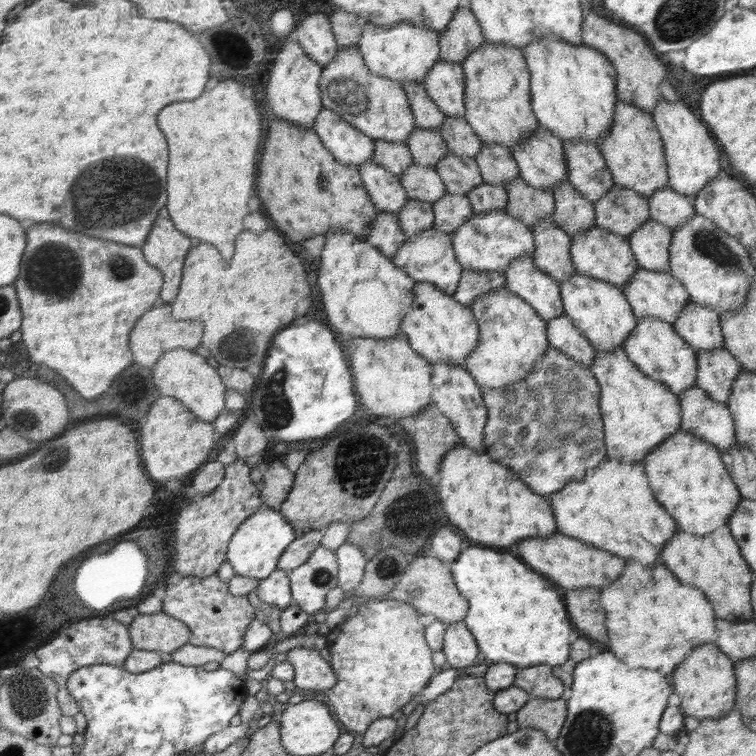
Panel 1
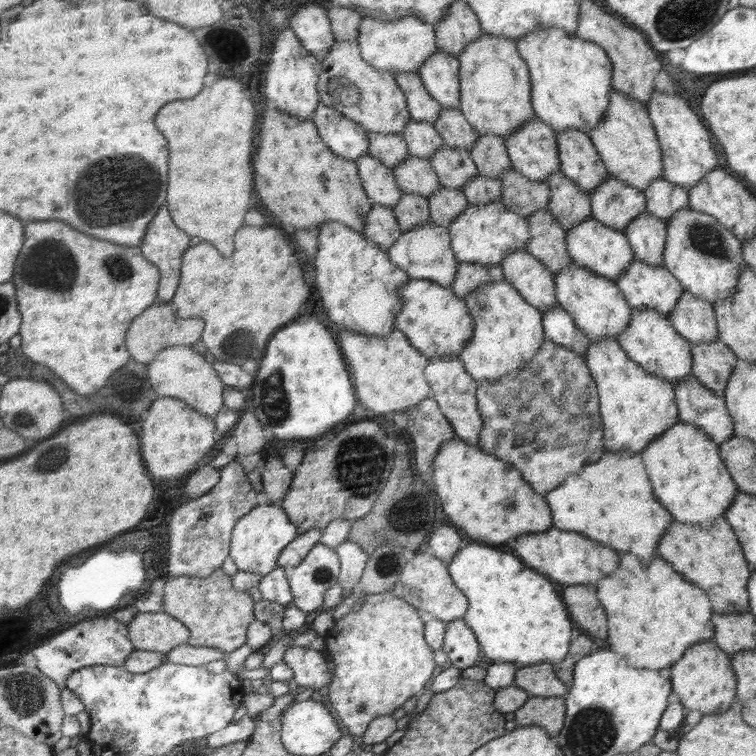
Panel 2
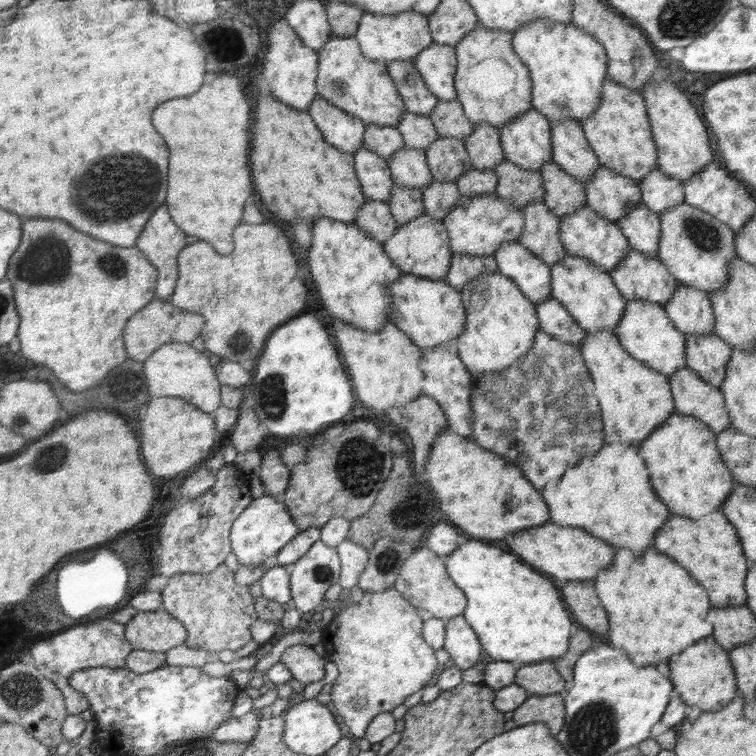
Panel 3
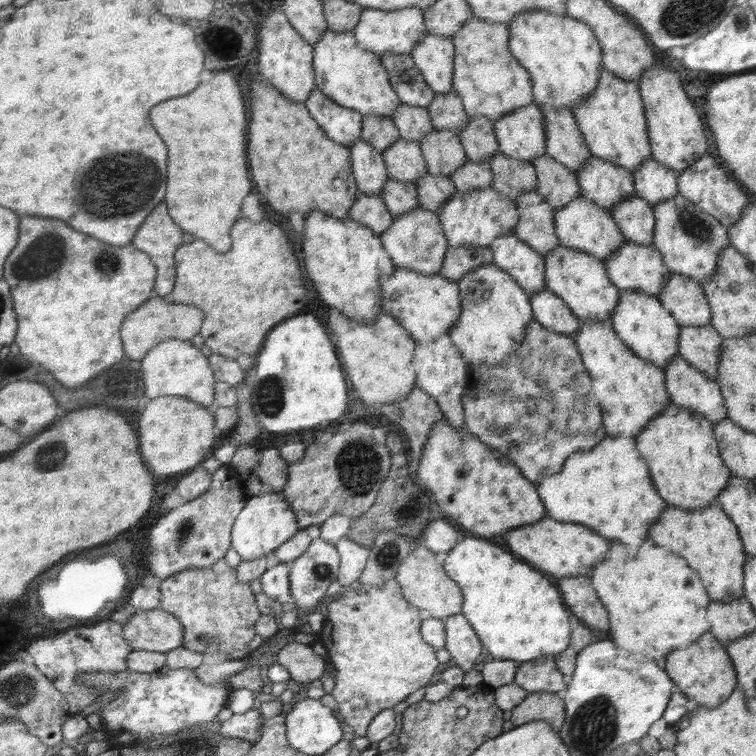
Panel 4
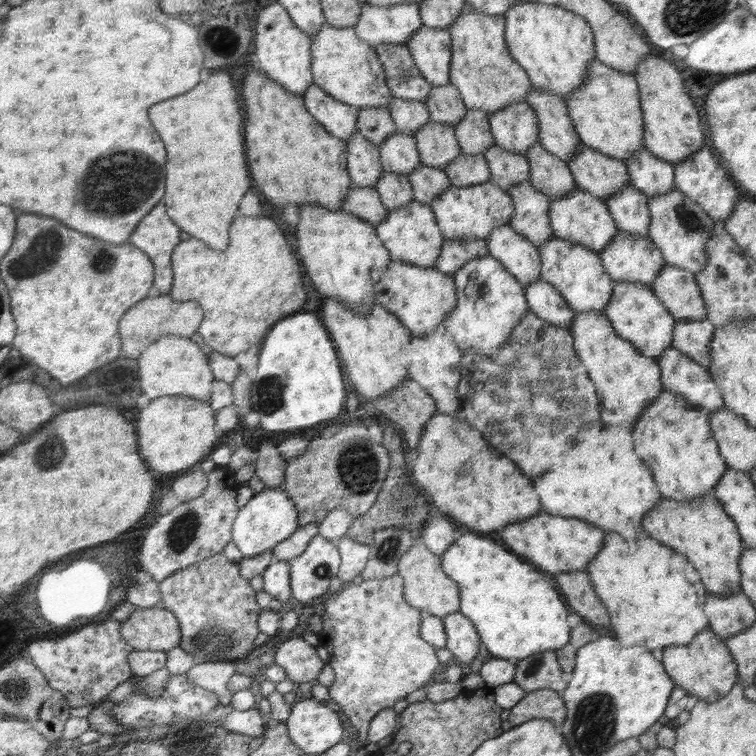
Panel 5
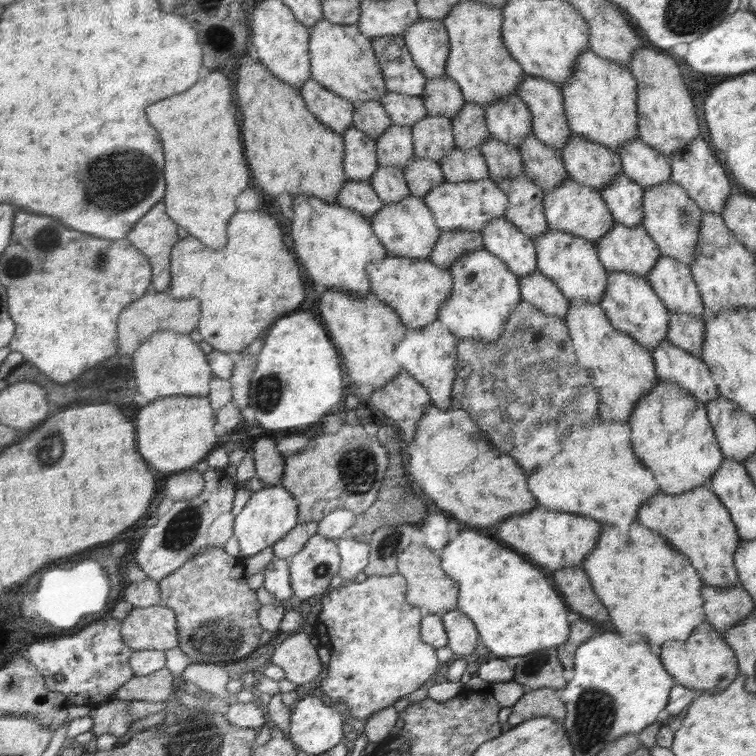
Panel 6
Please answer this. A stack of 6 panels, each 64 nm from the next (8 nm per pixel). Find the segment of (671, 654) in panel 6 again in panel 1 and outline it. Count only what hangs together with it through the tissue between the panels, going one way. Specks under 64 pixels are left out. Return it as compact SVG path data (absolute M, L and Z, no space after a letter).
M717 643L703 644L688 654L688 664L680 664L680 672L676 672L673 687L675 693L682 698L679 707L686 716L702 719L724 719L734 706L736 692L735 663Z

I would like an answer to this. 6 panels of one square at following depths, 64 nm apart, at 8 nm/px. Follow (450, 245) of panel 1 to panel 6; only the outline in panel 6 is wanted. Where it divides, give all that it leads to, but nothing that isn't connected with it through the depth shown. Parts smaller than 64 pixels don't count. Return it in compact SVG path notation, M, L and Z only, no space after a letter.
M412 194L401 201L392 204L384 204L384 208L378 212L375 218L370 220L375 235L385 245L387 252L394 256L408 257L418 260L430 260L436 242L442 234L442 229L436 223L435 215L423 198Z

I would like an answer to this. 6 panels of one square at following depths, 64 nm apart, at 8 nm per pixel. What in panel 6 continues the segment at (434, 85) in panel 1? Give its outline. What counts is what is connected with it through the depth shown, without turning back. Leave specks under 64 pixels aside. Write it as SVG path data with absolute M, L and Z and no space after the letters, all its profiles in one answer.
M420 19L404 35L413 64L427 79L443 79L447 75L450 34L443 22Z

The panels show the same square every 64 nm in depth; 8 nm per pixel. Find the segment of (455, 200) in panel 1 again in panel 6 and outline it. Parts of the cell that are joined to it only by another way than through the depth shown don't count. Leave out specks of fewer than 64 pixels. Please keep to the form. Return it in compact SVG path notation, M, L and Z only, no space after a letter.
M412 157L402 169L410 187L410 194L420 198L427 195L431 188L446 181L441 166L422 157Z

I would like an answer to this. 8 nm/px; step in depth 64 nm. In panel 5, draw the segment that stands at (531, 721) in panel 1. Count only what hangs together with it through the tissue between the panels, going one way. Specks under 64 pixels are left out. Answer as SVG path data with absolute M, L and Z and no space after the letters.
M540 689L527 695L510 709L503 728L510 730L532 719L551 720L558 728L566 722L567 707L562 696L552 689Z

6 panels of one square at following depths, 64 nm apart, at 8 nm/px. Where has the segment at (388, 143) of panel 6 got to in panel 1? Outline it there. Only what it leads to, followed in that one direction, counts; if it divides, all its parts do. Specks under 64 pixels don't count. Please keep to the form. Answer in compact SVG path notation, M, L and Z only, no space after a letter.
M412 163L399 177L407 191L407 196L414 200L434 204L447 192L442 177L434 168Z

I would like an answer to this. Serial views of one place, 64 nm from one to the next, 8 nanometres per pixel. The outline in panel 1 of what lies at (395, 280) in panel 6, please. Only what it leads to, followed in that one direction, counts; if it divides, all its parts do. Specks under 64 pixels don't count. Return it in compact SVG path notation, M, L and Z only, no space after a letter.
M417 283L415 286L415 300L412 304L410 314L404 316L402 322L402 332L410 340L411 347L415 349L420 356L427 358L432 365L436 363L446 363L449 365L462 365L476 346L480 344L480 328L475 319L471 307L460 304L453 296L442 292L428 283Z

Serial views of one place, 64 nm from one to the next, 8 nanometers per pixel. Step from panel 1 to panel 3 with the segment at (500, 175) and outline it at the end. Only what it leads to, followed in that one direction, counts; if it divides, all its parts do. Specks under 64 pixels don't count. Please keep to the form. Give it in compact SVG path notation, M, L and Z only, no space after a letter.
M484 123L473 124L469 135L465 142L466 150L477 169L494 170L501 160L506 159L496 127Z

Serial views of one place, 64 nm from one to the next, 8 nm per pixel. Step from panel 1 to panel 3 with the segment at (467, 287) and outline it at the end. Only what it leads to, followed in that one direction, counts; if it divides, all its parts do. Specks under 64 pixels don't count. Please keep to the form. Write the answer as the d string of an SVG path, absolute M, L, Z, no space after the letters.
M451 256L452 264L446 281L452 288L456 288L462 294L462 288L467 282L475 279L478 275L498 273L497 262L493 256Z

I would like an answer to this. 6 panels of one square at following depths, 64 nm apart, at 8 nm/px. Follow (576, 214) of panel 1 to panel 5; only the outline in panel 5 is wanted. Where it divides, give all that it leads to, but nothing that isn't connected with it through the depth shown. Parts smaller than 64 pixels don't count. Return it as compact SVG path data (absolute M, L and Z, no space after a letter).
M541 144L530 146L525 156L531 167L530 183L545 193L550 201L558 200L576 188L574 175L567 163L546 152Z

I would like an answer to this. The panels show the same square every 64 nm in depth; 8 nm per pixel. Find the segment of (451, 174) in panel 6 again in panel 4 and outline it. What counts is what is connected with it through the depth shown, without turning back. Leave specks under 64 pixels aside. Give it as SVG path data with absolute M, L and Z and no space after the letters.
M468 160L449 178L460 192L476 191L479 188L491 186L492 182L494 182L494 172L489 162L477 163Z

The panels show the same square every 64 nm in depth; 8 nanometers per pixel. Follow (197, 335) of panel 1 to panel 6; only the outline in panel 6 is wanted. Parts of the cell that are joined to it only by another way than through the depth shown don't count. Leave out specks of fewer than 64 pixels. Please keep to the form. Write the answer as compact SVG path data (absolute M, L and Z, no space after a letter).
M165 291L156 294L147 292L124 310L124 316L119 320L120 353L131 358L156 331L176 331L188 335L198 326L201 316L202 304L197 298L177 299Z

